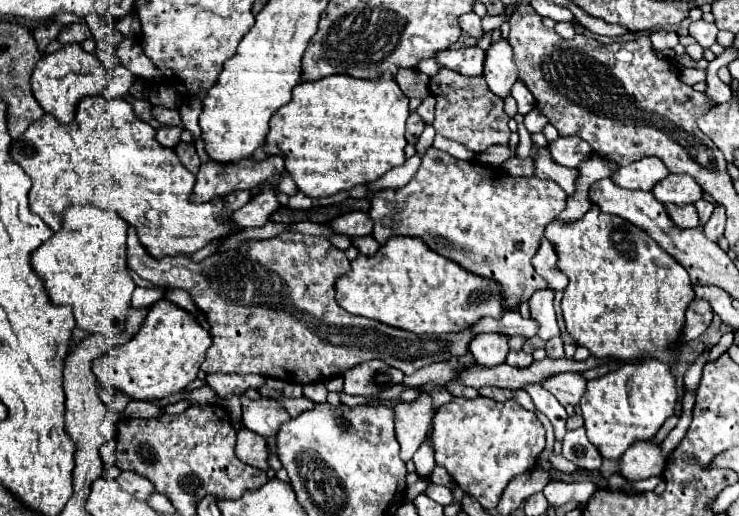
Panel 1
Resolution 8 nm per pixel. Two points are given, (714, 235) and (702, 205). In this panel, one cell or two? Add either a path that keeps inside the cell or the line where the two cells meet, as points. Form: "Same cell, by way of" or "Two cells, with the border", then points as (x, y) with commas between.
Two cells, with the border (702, 227), (706, 222), (708, 222), (710, 216), (712, 216), (712, 214), (714, 213), (715, 203)

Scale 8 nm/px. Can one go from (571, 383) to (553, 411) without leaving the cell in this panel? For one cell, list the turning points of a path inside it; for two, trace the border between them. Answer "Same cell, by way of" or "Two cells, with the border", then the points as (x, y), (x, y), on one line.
Two cells, with the border (543, 383), (543, 385), (545, 385), (546, 387), (546, 390), (549, 390), (558, 399), (558, 402), (562, 403), (563, 407), (566, 407)

